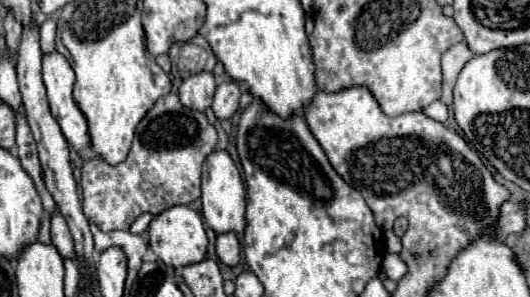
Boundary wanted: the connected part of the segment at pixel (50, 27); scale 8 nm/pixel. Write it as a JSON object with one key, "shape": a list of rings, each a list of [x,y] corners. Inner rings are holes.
{"shape":[[[47,18],[41,24],[41,50],[45,54],[55,50],[55,20],[53,18]]]}

